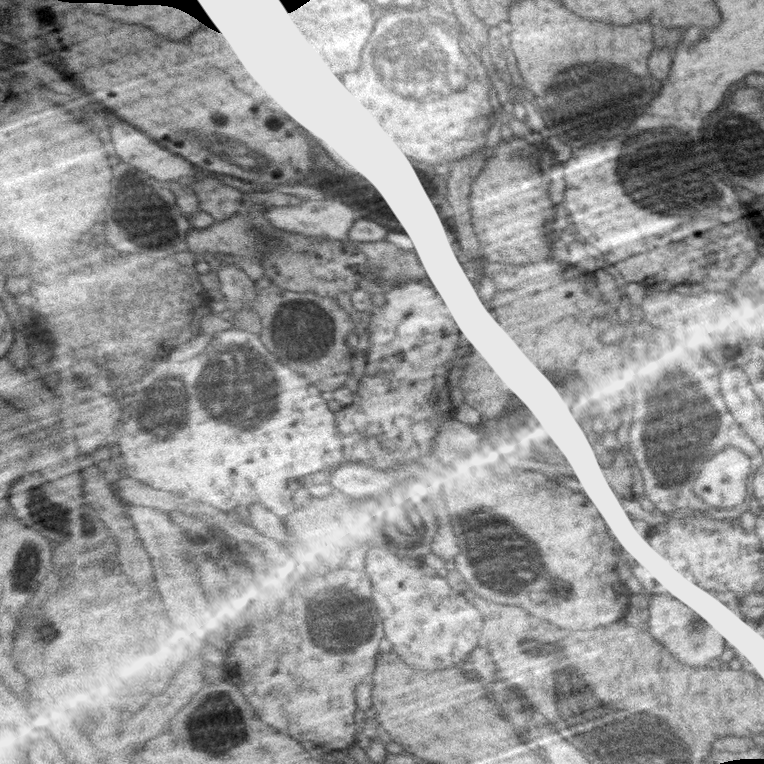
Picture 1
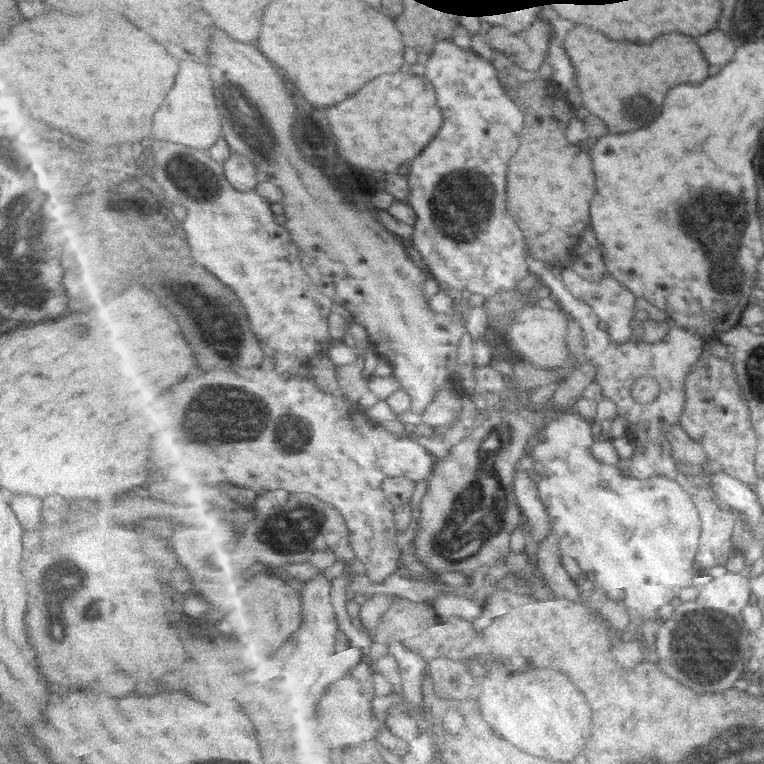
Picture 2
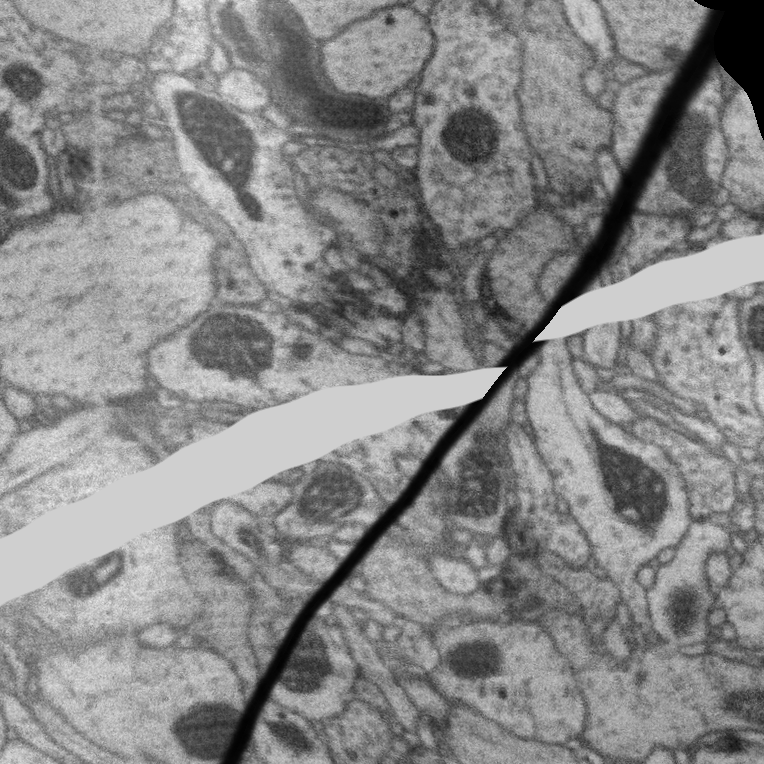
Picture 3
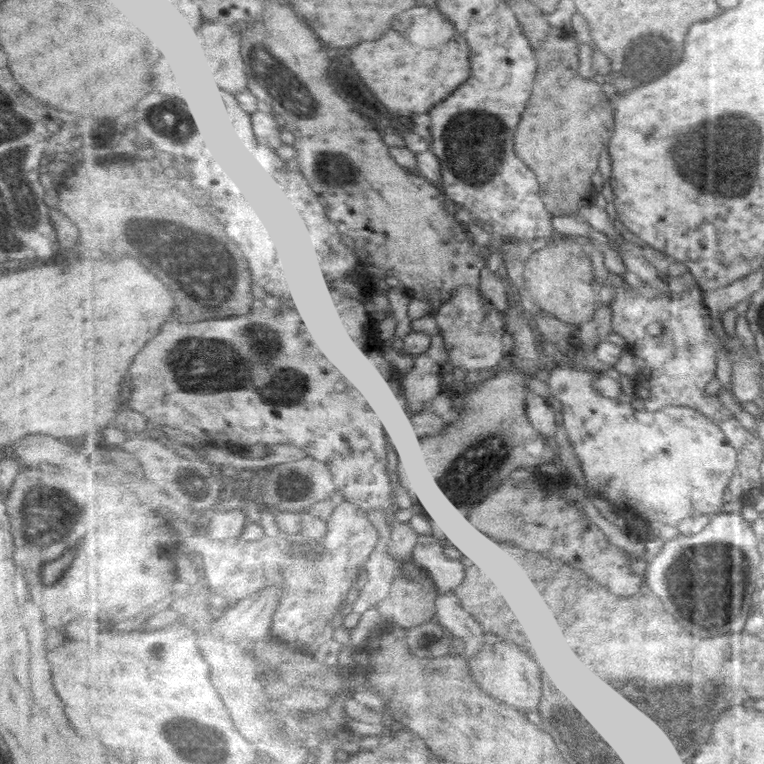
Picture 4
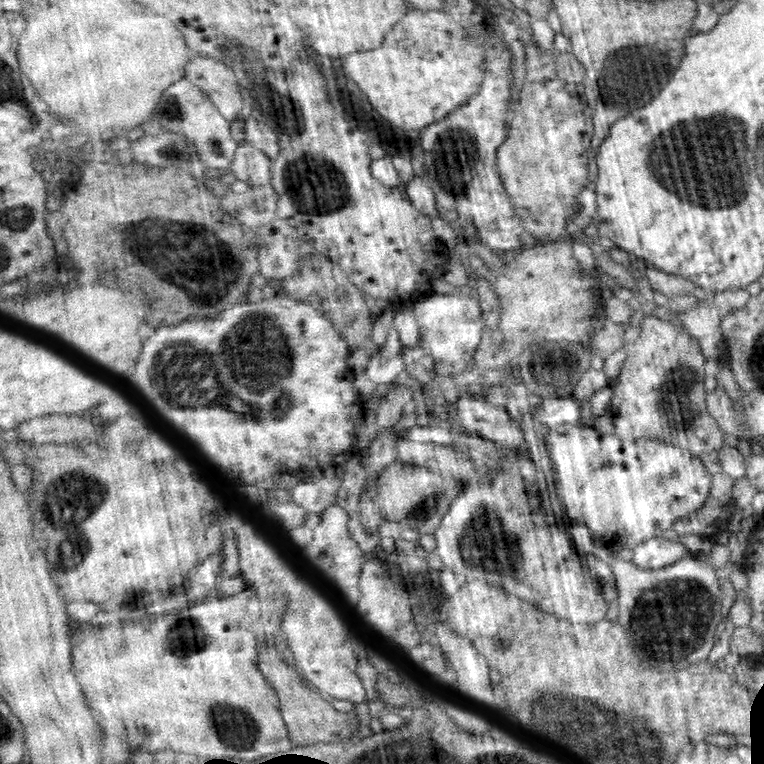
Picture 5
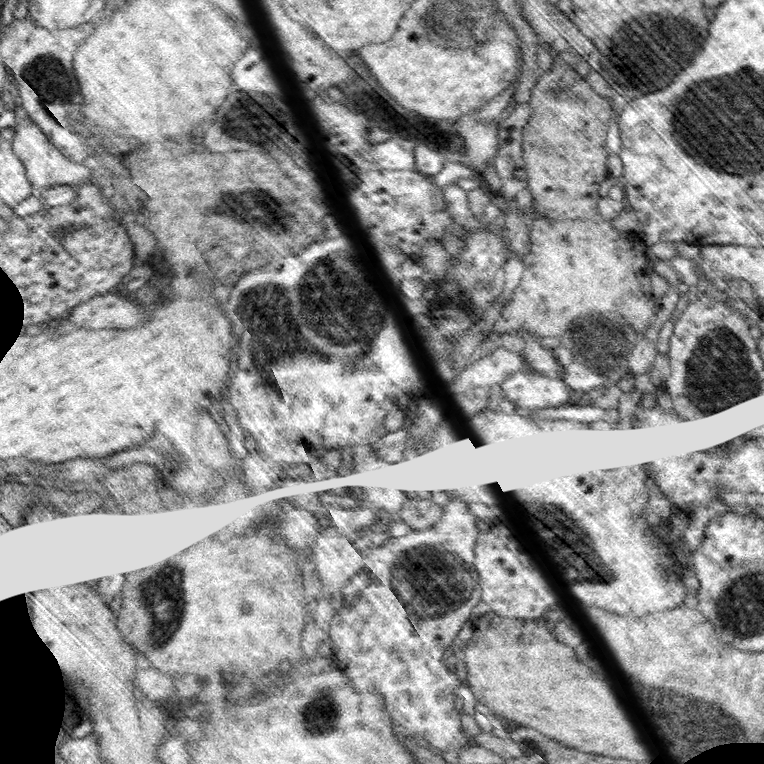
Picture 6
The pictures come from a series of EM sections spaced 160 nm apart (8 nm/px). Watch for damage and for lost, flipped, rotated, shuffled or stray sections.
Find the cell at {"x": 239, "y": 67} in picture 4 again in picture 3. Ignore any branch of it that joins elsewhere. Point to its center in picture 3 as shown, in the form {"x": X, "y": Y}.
{"x": 189, "y": 43}

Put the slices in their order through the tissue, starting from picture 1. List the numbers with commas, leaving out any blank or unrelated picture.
1, 6, 5, 4, 2, 3

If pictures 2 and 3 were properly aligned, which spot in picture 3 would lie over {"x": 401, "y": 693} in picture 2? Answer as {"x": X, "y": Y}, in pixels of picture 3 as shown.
{"x": 375, "y": 656}

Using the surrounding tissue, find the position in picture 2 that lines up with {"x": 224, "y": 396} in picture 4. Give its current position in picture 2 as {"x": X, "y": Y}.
{"x": 225, "y": 445}

